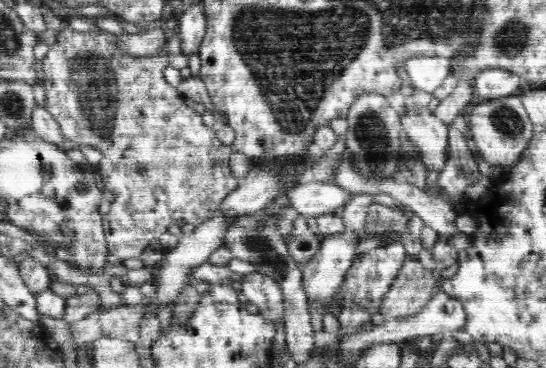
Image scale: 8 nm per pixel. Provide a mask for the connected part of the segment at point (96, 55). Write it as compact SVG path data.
M65 28L56 38L55 44L50 48L45 48L44 52L40 53L41 69L40 74L45 91L44 106L49 111L49 114L57 120L61 133L65 135L65 139L77 142L79 146L93 146L103 154L100 160L99 171L101 173L105 190L113 192L117 196L117 200L110 206L109 212L103 214L103 230L108 246L108 251L113 256L118 256L123 260L127 258L138 258L138 256L149 247L151 240L157 240L163 232L167 231L171 226L177 225L177 222L183 224L193 224L199 226L201 222L207 222L217 206L223 202L223 198L233 192L238 187L240 180L237 180L231 168L229 167L229 156L232 153L231 145L225 145L217 139L215 130L203 124L202 116L195 109L185 106L186 99L179 94L178 89L172 87L165 78L163 70L169 65L168 47L163 46L157 54L153 56L145 56L138 58L137 56L128 56L118 44L117 36L105 32L103 30L93 30L93 32L76 32L71 28Z

